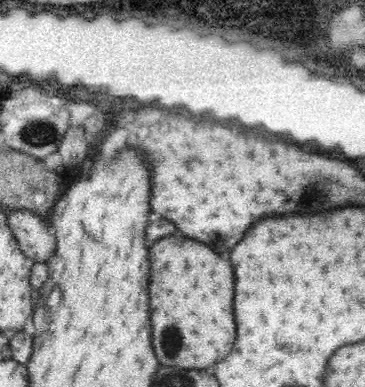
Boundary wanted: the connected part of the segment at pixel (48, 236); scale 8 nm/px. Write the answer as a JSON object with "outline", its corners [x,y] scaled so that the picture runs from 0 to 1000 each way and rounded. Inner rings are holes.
{"outline":[[[74,537],[22,543],[16,576],[58,649],[93,674],[123,677],[153,651],[153,618],[115,561]]]}

